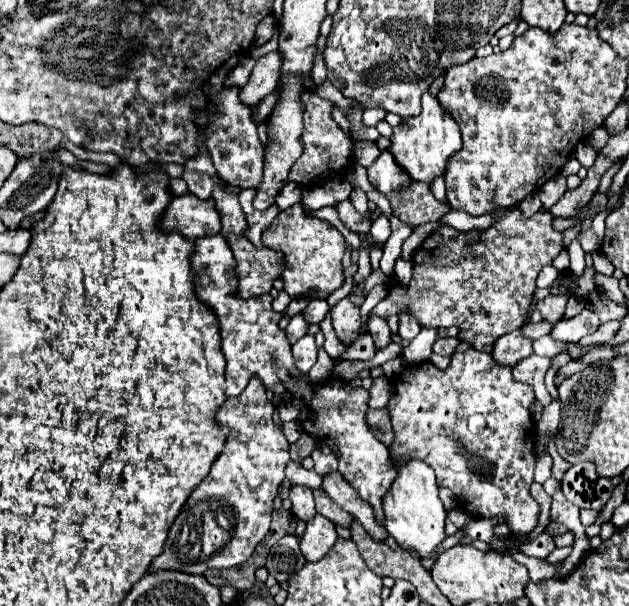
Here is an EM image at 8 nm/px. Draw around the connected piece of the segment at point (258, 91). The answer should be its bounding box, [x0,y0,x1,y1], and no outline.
[240,52,280,108]

